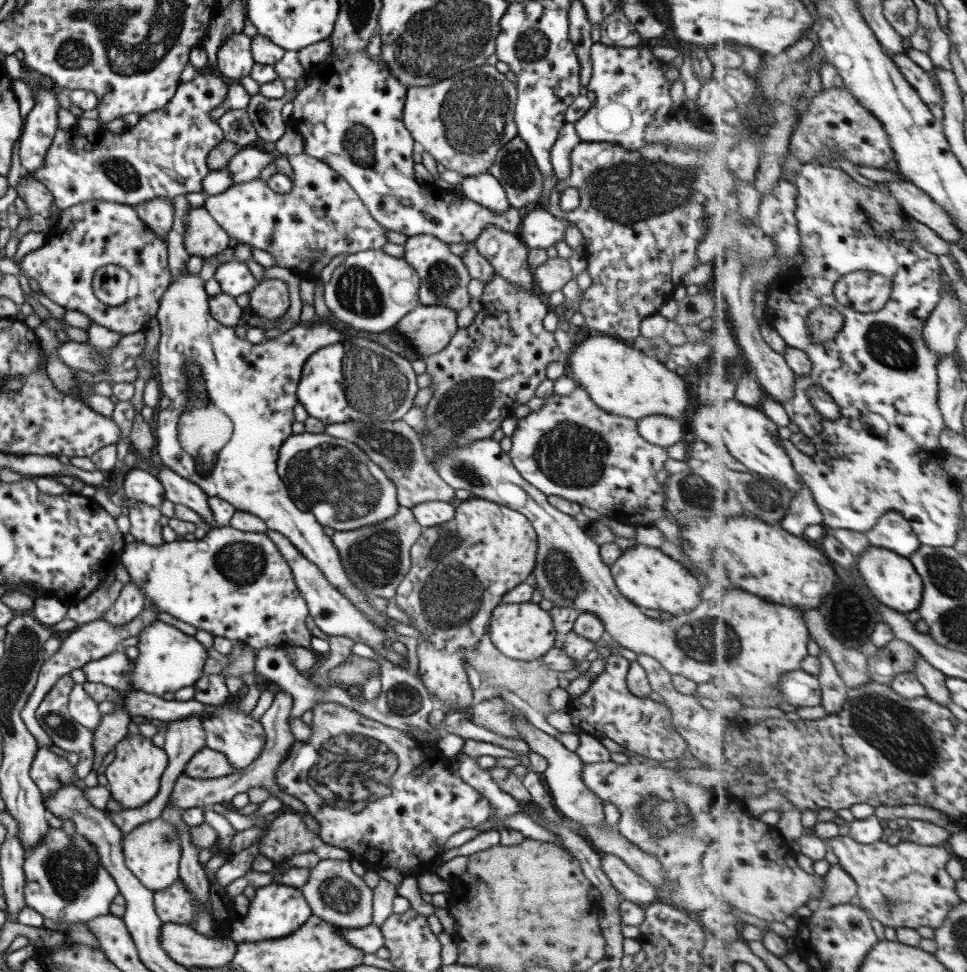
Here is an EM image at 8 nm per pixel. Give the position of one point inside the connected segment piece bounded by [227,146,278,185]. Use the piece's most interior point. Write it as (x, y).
(247, 165)

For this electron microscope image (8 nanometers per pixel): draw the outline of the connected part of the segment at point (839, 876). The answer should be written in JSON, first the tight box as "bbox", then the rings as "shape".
{"bbox":[824,865,859,906],"shape":[[[833,865],[826,875],[827,885],[824,904],[829,906],[848,904],[859,896],[858,881],[841,865]]]}

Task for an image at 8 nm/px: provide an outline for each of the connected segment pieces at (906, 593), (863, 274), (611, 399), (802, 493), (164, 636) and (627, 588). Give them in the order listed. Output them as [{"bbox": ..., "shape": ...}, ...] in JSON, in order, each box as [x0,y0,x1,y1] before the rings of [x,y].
[{"bbox":[858,545,927,614],"shape":[[[872,545],[870,550],[862,554],[858,562],[860,562],[860,572],[864,574],[866,582],[870,584],[870,588],[880,601],[903,614],[920,610],[927,592],[926,582],[911,558],[898,554],[895,550]]]},{"bbox":[835,270,893,314],"shape":[[[870,270],[852,272],[835,287],[836,297],[842,304],[866,314],[884,310],[892,300],[893,291],[892,280]]]},{"bbox":[566,333,695,422],"shape":[[[591,333],[584,339],[580,338],[567,357],[566,371],[580,382],[594,404],[636,422],[654,414],[684,420],[686,408],[694,406],[695,400],[686,392],[686,384],[679,374],[666,368],[656,356],[645,354],[614,336]]]},{"bbox":[782,482,824,537],"shape":[[[804,482],[804,487],[798,491],[793,500],[790,515],[782,520],[784,529],[792,531],[796,536],[804,537],[806,528],[812,524],[819,524],[824,527],[824,513],[815,499],[814,492]]]},{"bbox":[131,620,209,697],"shape":[[[158,620],[144,626],[139,639],[137,647],[140,655],[131,675],[131,688],[134,691],[162,697],[164,693],[176,693],[182,688],[193,686],[204,675],[209,655],[195,636],[188,636],[182,630]]]},{"bbox":[611,545,700,617],"shape":[[[634,545],[626,549],[616,562],[612,563],[611,574],[618,590],[642,610],[652,609],[671,613],[674,617],[687,614],[700,602],[698,580],[681,562],[670,558],[659,548]]]}]

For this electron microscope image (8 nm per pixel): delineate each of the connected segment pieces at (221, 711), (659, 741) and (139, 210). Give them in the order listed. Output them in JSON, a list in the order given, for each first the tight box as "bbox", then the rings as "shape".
[{"bbox":[201,697,267,771],"shape":[[[242,697],[230,698],[224,705],[218,705],[201,717],[202,728],[206,732],[206,749],[220,752],[230,767],[240,771],[255,762],[262,753],[267,737],[260,721],[252,719],[248,712],[238,709]]]},{"bbox":[568,654,688,761],"shape":[[[611,654],[606,660],[604,670],[588,690],[570,702],[568,713],[575,728],[594,738],[610,738],[622,748],[644,758],[667,761],[687,756],[688,744],[675,730],[669,707],[649,698],[637,698],[629,692],[627,674],[631,662]]]},{"bbox":[135,198,174,238],"shape":[[[154,198],[152,201],[135,205],[136,215],[158,238],[167,238],[174,219],[173,204],[169,199]]]}]

